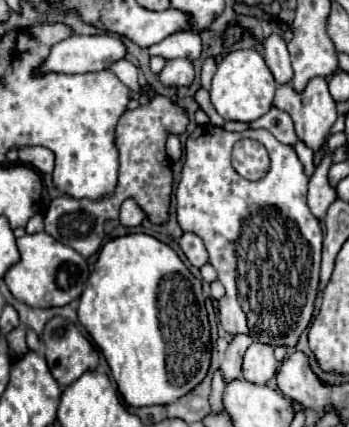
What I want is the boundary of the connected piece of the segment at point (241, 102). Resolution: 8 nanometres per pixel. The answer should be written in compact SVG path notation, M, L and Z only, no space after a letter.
M241 49L241 51L231 51L217 65L217 73L213 77L213 85L209 93L211 93L213 107L223 119L251 123L271 109L275 89L277 89L277 83L265 59L261 57L261 53L257 53L255 49Z

